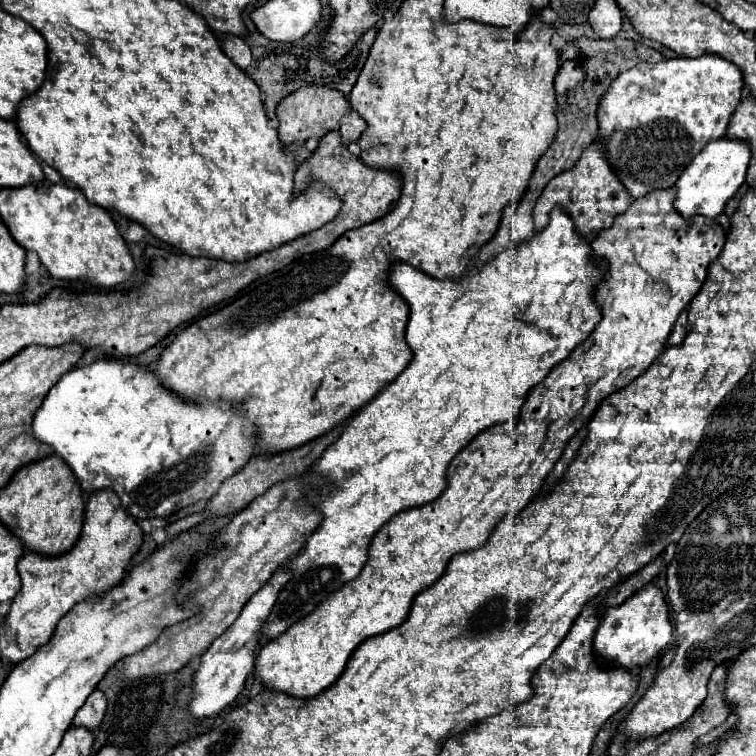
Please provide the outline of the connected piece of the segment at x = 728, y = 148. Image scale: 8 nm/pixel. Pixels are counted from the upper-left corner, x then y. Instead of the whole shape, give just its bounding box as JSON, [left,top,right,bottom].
[673,138,751,218]

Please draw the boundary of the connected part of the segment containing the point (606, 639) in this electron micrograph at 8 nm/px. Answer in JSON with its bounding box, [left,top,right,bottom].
[595,582,673,670]

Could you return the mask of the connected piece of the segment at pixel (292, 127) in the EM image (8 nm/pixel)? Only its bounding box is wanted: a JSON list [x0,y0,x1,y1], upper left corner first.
[277,86,365,146]

